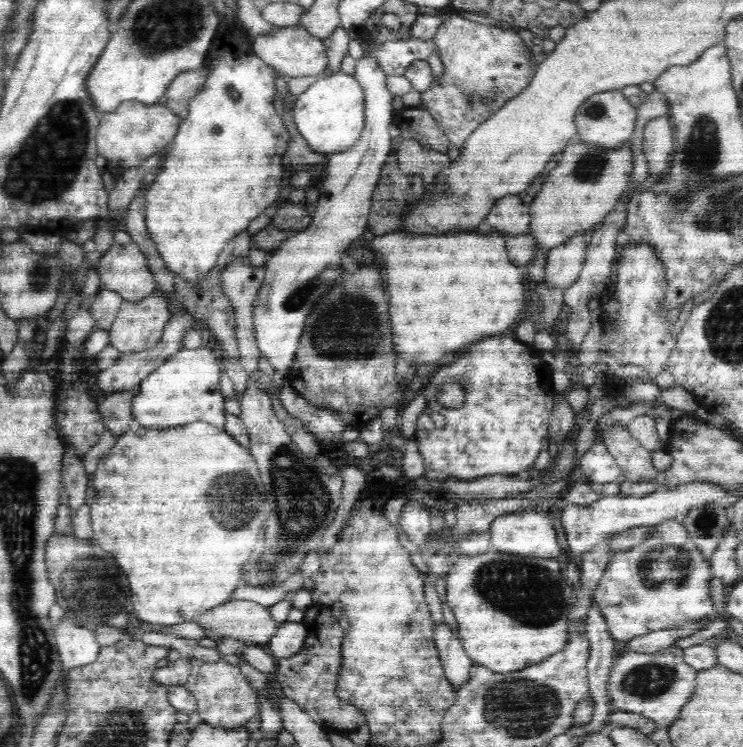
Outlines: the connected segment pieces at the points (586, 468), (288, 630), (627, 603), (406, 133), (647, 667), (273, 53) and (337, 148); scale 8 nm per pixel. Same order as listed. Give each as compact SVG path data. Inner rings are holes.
M596 441L580 458L578 477L591 483L613 483L622 478L622 469L603 441Z
M285 621L279 630L270 638L270 652L277 658L288 658L302 650L304 640L307 638L307 628L303 622Z
M672 518L654 524L654 530L648 534L648 538L644 538L644 542L624 552L614 553L592 597L606 619L608 633L612 639L628 642L636 636L644 636L650 632L686 627L696 620L710 623L716 619L717 611L708 593L709 581L713 577L711 564L704 559L702 551L690 539L687 528L681 524L680 519Z
M421 106L402 108L393 113L394 123L400 128L401 134L398 139L392 142L394 154L390 154L386 160L386 166L390 166L390 161L394 168L398 166L396 151L398 142L404 139L414 139L420 141L429 150L436 150L443 154L448 154L450 141L444 135L444 131L438 125L438 121Z
M675 644L652 654L621 652L614 660L608 681L612 707L644 715L656 722L658 729L667 730L695 691L696 671L686 664L683 650Z
M300 25L279 27L276 32L254 36L251 41L254 55L260 57L264 63L274 67L276 71L282 73L287 79L296 76L322 75L327 66L328 57L322 40L312 36Z
M341 70L327 77L320 76L297 96L290 114L302 138L308 142L309 149L330 156L349 150L360 138L365 125L364 101L361 84L354 76Z

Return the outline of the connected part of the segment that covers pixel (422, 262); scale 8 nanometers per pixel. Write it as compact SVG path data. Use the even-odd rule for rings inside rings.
M388 232L388 234L382 234L382 236L375 236L370 241L370 248L373 251L380 251L382 254L386 254L386 268L387 274L384 283L387 285L388 288L388 304L390 306L390 322L392 327L392 338L394 338L394 346L395 352L397 353L397 358L402 357L402 359L406 359L412 363L416 359L416 365L420 363L429 363L429 364L437 364L440 362L440 358L444 356L446 353L450 353L452 351L466 349L469 345L473 344L474 342L480 341L482 338L492 337L493 335L499 335L500 333L507 331L509 327L514 328L516 326L516 322L518 320L518 315L524 308L524 304L526 302L526 287L524 285L528 283L527 275L525 274L525 270L522 267L516 266L508 259L508 250L506 249L506 242L504 241L504 237L502 235L498 235L498 233L484 233L482 234L450 234L450 236L408 236L408 234L398 234L398 232Z

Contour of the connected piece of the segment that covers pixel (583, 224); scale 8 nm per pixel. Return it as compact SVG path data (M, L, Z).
M582 140L576 144L569 144L562 152L561 161L547 176L540 192L536 194L536 198L529 206L531 214L529 232L536 241L536 250L540 249L543 254L547 254L551 248L564 244L572 236L580 232L591 233L595 230L608 213L614 210L622 192L628 188L633 169L632 157L630 141L622 143L620 148L602 148Z

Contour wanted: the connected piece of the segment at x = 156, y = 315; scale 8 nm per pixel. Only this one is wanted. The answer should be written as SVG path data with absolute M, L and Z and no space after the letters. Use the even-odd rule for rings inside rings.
M162 294L145 296L139 301L123 300L121 302L117 317L109 328L109 343L117 349L120 354L134 353L153 348L160 342L162 332L172 316L169 300Z

